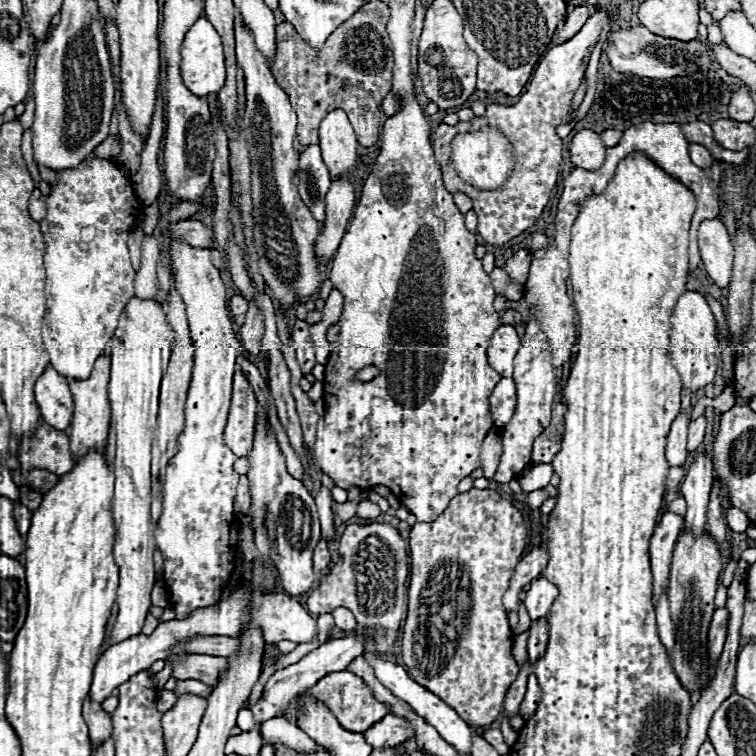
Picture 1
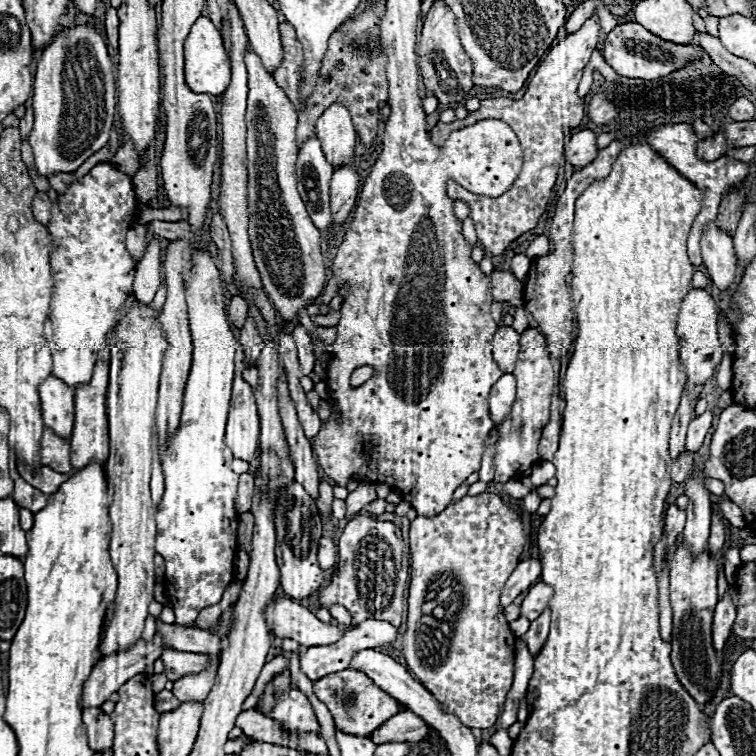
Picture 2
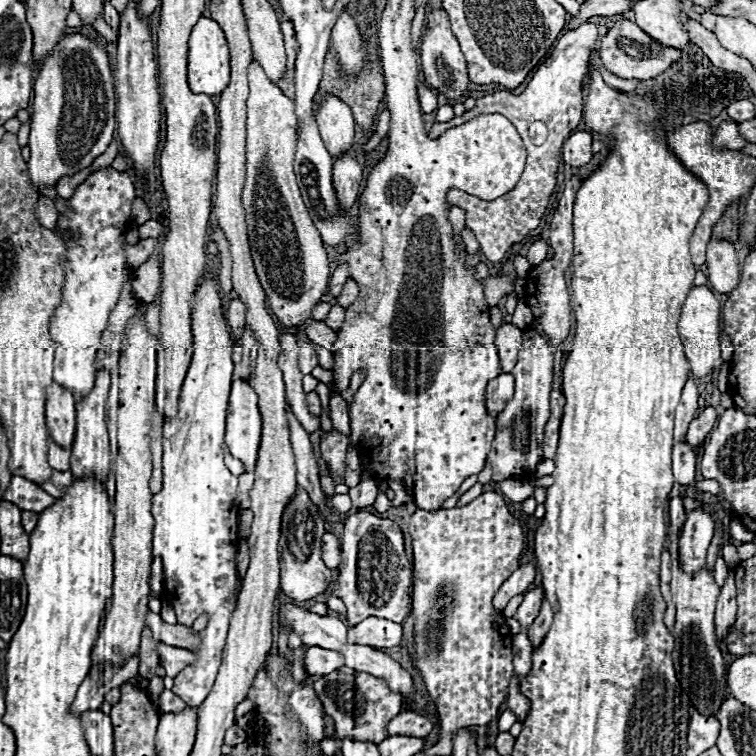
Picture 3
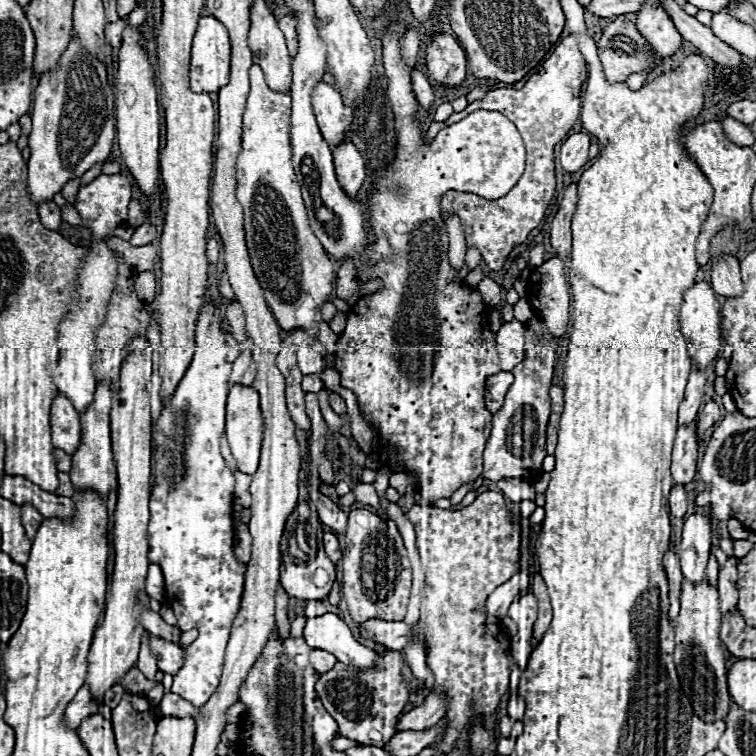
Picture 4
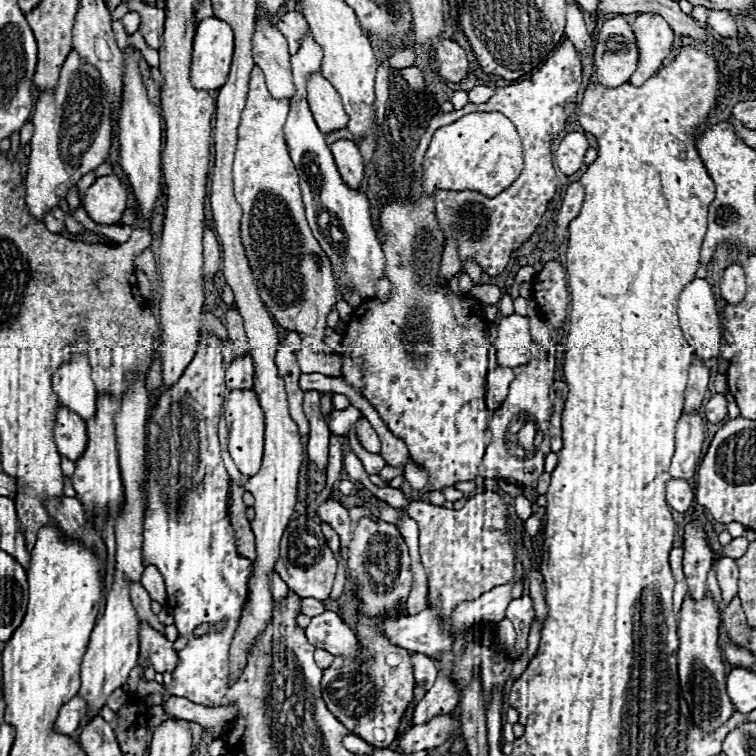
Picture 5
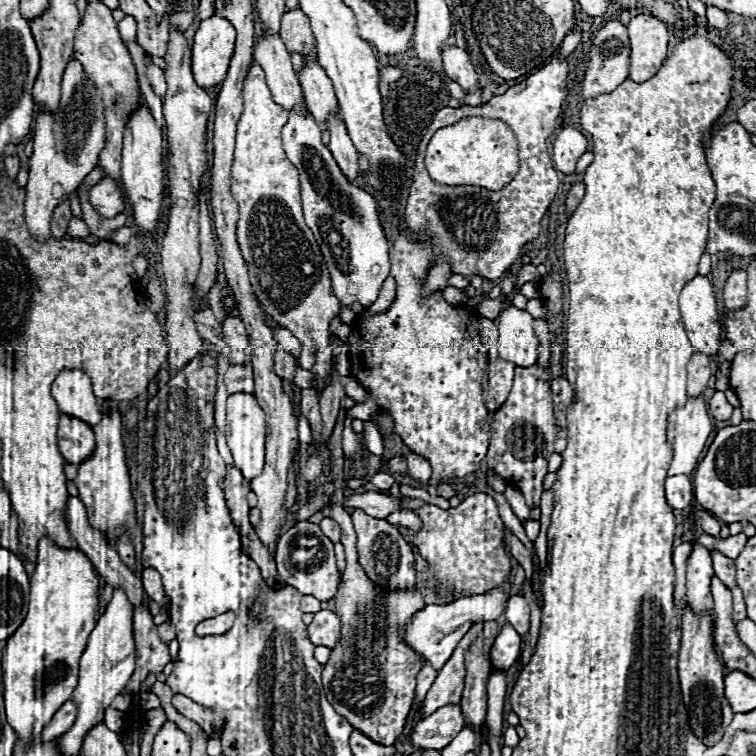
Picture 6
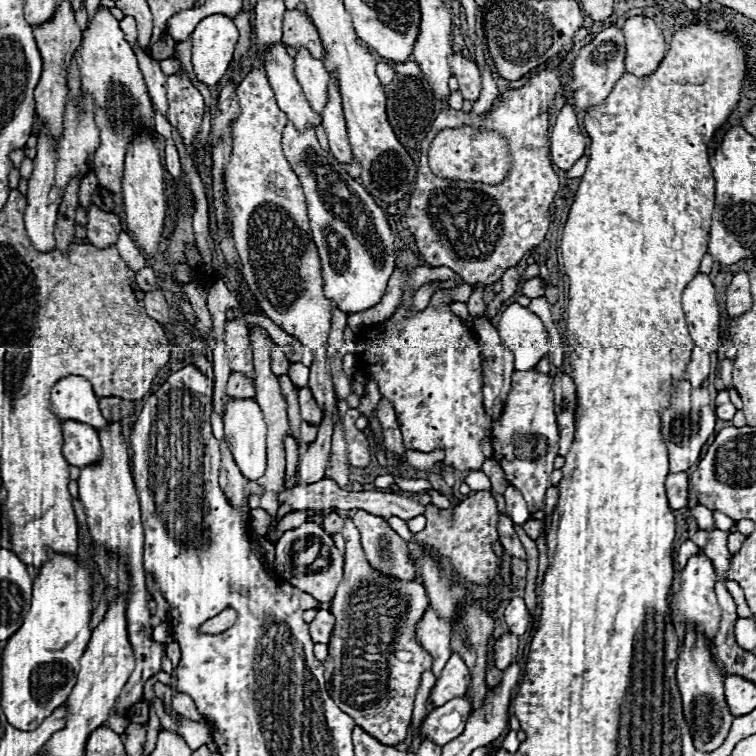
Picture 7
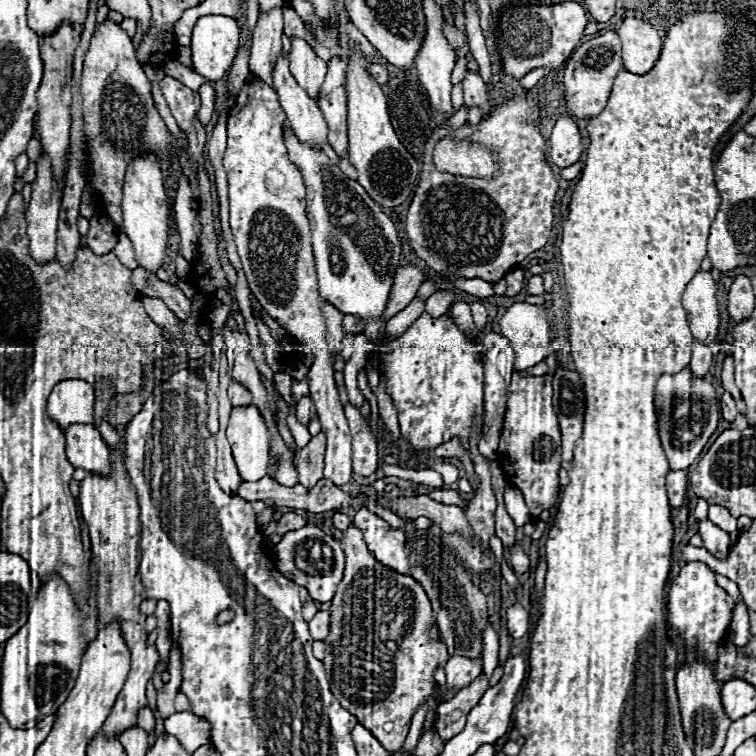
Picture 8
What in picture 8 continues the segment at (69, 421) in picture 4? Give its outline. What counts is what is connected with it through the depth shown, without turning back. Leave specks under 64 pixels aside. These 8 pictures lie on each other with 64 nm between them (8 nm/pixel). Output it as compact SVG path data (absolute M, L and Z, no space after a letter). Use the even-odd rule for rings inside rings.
M72 424L64 430L66 434L66 456L74 468L84 468L92 474L110 474L112 460L108 444L100 432L90 424Z

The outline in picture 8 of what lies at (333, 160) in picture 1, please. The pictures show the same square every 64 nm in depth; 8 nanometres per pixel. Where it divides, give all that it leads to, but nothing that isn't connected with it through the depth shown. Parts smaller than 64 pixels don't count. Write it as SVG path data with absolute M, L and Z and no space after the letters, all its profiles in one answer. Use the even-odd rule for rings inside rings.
M292 38L292 50L286 54L290 60L290 72L298 84L314 98L320 94L320 86L326 76L326 62L316 56L310 44L302 38Z

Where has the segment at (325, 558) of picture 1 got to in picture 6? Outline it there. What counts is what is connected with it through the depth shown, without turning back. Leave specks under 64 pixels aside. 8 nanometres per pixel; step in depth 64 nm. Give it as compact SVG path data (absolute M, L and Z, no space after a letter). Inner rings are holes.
M324 518L324 520L320 522L320 528L322 528L322 532L324 532L332 542L338 542L338 540L340 540L340 526L338 526L332 518Z

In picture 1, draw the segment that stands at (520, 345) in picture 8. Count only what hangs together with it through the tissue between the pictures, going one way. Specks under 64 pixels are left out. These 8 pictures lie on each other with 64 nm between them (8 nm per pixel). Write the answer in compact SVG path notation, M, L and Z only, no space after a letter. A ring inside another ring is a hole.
M500 326L486 348L490 366L496 372L500 372L500 376L512 376L512 360L518 348L520 348L520 338L514 326Z

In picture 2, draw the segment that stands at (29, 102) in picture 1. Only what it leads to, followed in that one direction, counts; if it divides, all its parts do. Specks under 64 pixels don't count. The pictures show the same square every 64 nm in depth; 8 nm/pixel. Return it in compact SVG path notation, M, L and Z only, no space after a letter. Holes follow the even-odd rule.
M26 106L28 110L26 110L26 116L20 120L20 138L22 140L26 140L28 138L28 134L30 134L30 130L32 130L32 122L34 122L34 118L32 118L32 108L30 106Z

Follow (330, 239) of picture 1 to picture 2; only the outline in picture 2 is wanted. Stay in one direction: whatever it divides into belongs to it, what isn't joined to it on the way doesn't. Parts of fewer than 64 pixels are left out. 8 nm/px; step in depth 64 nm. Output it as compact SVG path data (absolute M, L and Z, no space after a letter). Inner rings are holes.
M344 164L334 170L330 184L330 210L334 220L334 232L340 230L340 224L352 212L358 198L358 184L360 184L360 176L354 166Z

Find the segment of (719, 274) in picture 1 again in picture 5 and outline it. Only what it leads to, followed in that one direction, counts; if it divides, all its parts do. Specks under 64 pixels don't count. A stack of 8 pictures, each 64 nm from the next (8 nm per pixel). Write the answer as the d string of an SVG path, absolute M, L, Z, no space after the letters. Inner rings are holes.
M732 264L726 268L722 282L720 282L720 294L728 304L740 304L746 296L746 280L740 266Z

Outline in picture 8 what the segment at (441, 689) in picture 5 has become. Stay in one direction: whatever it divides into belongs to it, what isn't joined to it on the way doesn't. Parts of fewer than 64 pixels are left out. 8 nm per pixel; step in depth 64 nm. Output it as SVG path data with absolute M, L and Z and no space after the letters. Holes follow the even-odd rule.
M452 656L448 660L448 664L444 666L446 670L446 686L456 686L458 690L466 684L470 684L470 680L478 678L482 672L482 656L470 660L470 658Z

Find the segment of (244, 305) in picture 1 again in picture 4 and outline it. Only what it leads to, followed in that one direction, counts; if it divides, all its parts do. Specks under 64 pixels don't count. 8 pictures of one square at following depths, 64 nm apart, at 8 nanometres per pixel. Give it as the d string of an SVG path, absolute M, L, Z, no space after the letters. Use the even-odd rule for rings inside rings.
M232 302L232 304L226 308L226 324L228 324L230 334L232 334L234 340L238 342L238 346L244 348L244 342L246 342L244 312L242 312L242 306L240 306L238 302Z

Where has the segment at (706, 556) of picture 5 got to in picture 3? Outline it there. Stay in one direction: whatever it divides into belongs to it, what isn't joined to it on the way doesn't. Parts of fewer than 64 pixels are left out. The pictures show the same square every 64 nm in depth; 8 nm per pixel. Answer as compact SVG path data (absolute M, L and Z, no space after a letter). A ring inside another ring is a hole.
M696 508L688 512L682 536L680 536L680 564L684 572L696 574L706 564L706 550L714 536L714 522L710 512L704 508Z

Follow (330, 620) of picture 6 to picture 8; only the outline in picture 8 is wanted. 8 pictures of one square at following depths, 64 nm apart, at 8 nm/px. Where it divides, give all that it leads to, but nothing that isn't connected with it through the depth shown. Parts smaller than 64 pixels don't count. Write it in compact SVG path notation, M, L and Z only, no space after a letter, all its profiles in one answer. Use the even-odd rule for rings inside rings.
M320 610L308 624L310 624L310 634L314 640L326 640L328 628L330 628L330 614Z

